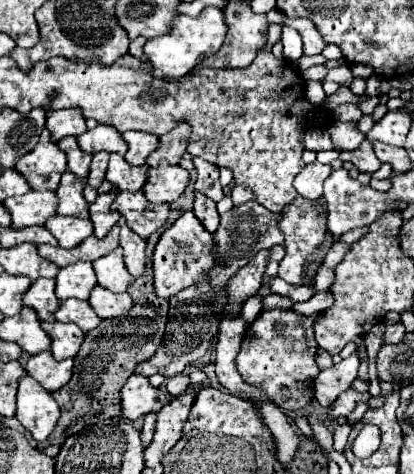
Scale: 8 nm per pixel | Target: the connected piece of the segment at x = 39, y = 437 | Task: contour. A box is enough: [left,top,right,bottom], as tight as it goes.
[16,375,60,443]

